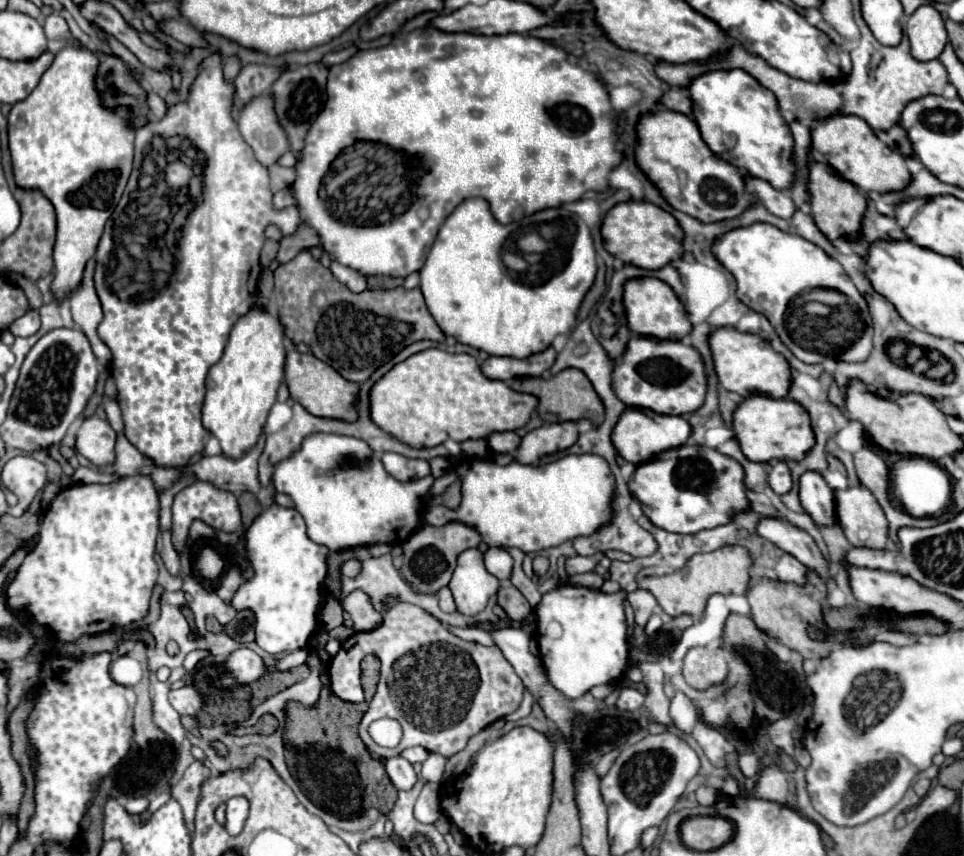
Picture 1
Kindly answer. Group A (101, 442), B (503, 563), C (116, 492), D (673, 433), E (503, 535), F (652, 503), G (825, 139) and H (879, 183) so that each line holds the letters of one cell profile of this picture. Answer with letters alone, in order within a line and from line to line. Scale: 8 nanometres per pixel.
A
B
C
D
E
F
G H

